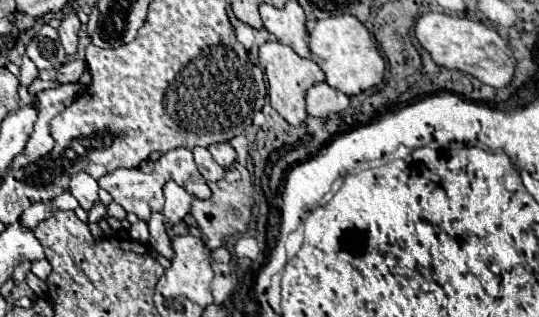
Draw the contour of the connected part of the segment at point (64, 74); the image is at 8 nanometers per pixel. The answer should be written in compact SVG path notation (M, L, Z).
M76 59L76 61L72 61L72 63L66 63L66 65L62 65L62 67L56 71L54 81L60 83L60 85L64 85L64 83L76 83L76 81L80 79L84 67L86 67L84 59Z

